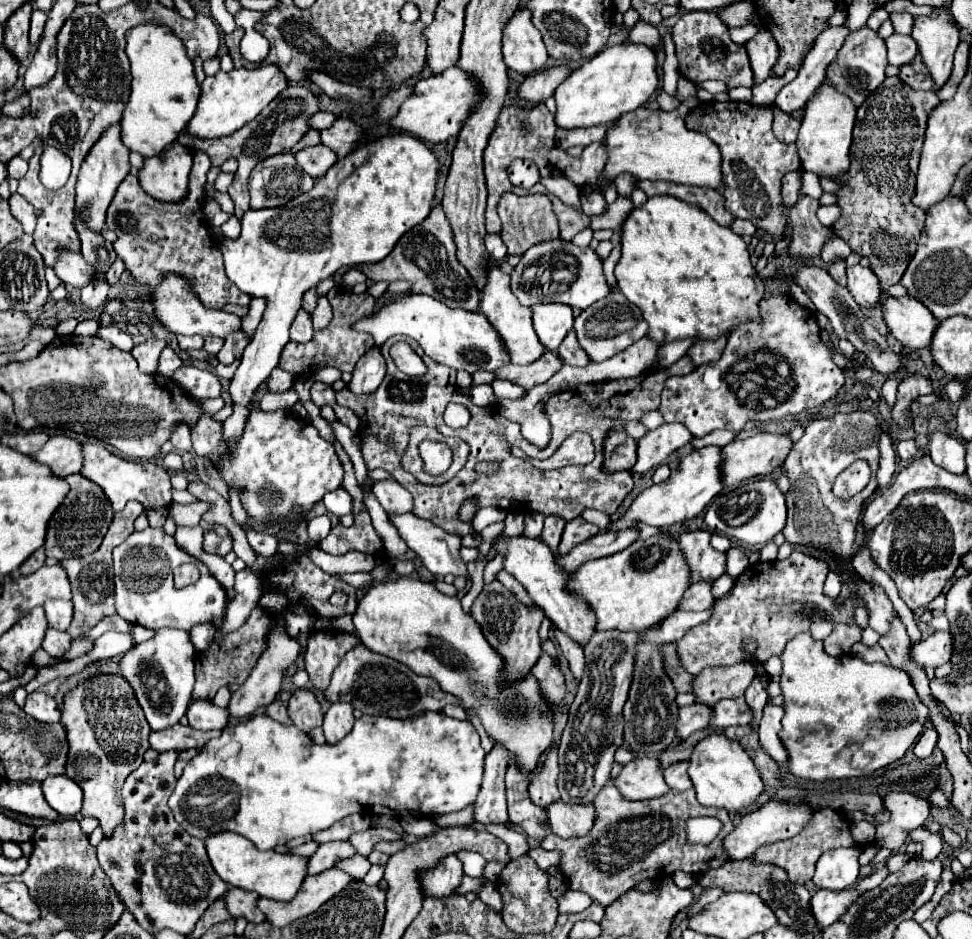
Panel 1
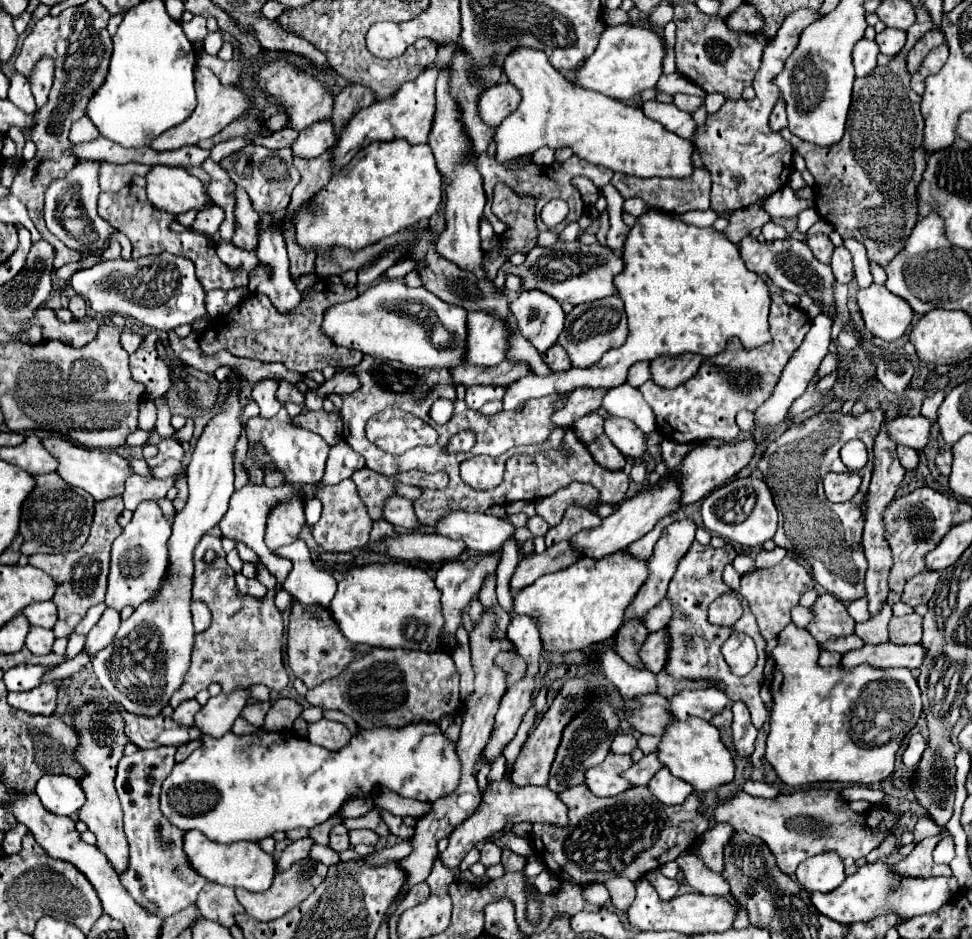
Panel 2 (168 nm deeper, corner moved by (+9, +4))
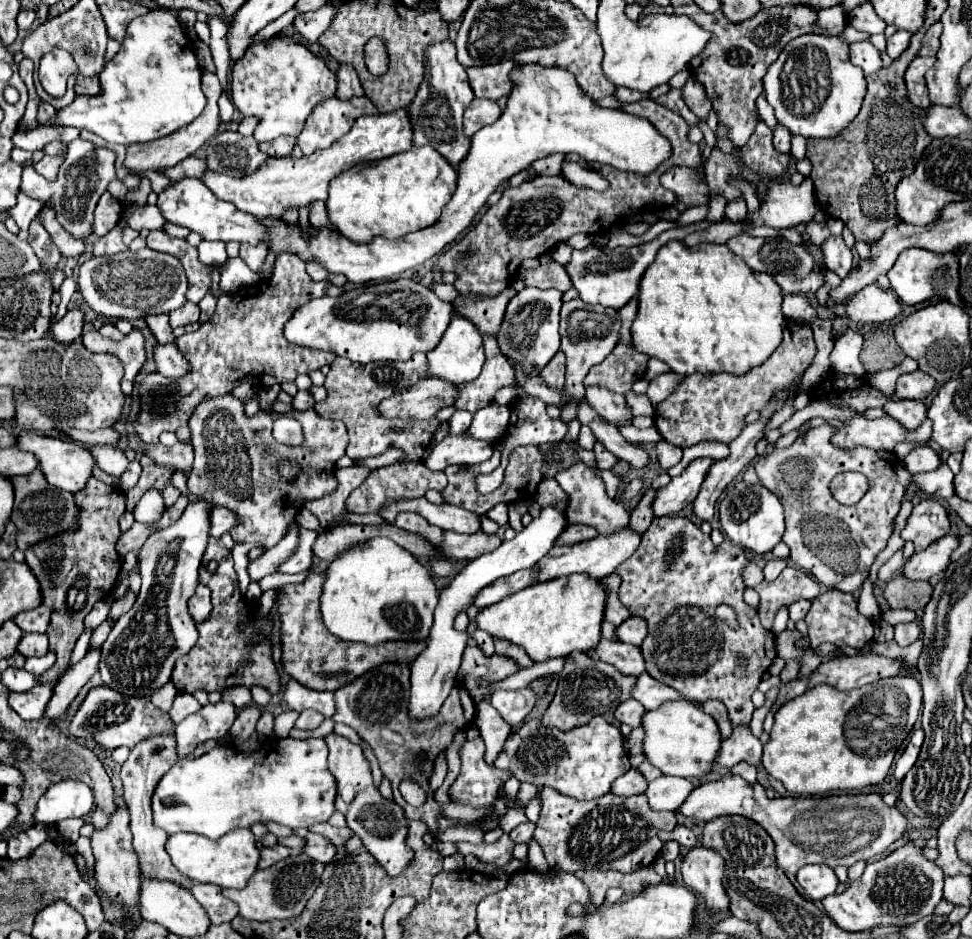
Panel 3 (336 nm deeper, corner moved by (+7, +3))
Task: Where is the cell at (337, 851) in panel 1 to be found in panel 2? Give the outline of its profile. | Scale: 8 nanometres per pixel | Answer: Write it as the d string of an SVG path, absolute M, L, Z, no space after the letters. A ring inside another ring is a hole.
M301 838L301 840L293 842L291 846L287 846L287 848L283 850L283 854L277 858L277 870L283 872L283 870L291 868L297 860L307 858L309 852L311 852L311 848L313 848L313 844L315 844L313 838Z

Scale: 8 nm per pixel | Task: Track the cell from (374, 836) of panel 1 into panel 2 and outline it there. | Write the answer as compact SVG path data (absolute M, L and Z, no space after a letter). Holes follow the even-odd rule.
M337 824L333 830L331 830L331 848L335 852L343 852L349 848L349 828L343 826L343 824Z

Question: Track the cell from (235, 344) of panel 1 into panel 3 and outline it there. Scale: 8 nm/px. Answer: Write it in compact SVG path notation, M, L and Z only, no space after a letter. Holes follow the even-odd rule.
M279 255L275 261L275 273L271 279L259 281L251 289L225 293L219 289L219 269L209 267L211 293L217 299L217 309L211 321L203 323L195 333L185 333L177 339L179 351L191 365L191 373L179 379L167 379L161 373L149 373L137 385L139 391L139 415L135 419L135 433L147 441L157 443L163 431L177 431L179 425L187 425L195 407L205 397L227 395L243 377L255 377L265 385L273 381L277 385L295 381L299 373L311 373L323 365L331 365L333 353L307 349L289 343L283 337L283 325L291 319L295 309L317 297L337 297L343 293L327 281L315 283L305 271L305 263L291 255Z

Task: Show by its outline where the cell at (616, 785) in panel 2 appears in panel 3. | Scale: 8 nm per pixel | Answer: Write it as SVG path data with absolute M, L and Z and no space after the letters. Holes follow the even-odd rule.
M599 715L571 731L547 727L541 719L529 719L507 737L495 759L495 767L511 771L521 783L533 783L537 787L549 785L575 799L597 799L609 793L611 783L631 769L621 731Z

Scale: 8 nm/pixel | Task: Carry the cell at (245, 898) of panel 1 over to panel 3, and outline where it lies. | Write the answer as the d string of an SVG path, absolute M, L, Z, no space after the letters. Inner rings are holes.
M195 883L191 887L191 893L207 911L207 917L209 917L211 923L227 923L227 921L233 921L233 917L237 917L235 903L227 901L221 895L221 889L217 885Z

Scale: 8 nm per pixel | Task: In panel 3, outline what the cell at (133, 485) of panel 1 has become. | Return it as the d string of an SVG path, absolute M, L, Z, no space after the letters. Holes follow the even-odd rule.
M19 431L17 435L17 447L21 451L31 451L35 455L35 459L39 461L39 467L47 479L47 483L51 487L75 493L79 489L85 487L91 469L97 465L95 459L91 457L91 453L87 449L83 449L81 443L77 441L65 441L59 437L47 437L47 435L39 435L35 431Z

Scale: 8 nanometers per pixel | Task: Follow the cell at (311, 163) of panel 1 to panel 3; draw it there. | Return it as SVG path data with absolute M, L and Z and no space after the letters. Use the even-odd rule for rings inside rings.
M331 97L315 105L305 121L305 129L297 137L303 155L311 155L317 149L325 149L345 133L349 133L353 121L361 115L377 115L377 107L369 97L351 97L341 101Z

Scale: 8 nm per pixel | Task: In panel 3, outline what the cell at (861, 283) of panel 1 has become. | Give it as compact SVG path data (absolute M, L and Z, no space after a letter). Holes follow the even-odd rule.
M829 237L827 241L823 241L821 245L823 257L825 257L825 265L827 269L835 271L839 277L847 277L847 273L853 267L853 253L851 249L845 245L843 237Z

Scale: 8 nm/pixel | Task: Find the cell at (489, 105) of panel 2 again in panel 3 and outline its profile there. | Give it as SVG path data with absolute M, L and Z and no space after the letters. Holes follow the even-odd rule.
M475 97L471 101L471 105L465 109L465 115L463 115L463 131L465 131L465 135L471 137L473 133L483 129L485 125L495 123L499 115L501 115L501 109L499 109L499 105L495 101Z

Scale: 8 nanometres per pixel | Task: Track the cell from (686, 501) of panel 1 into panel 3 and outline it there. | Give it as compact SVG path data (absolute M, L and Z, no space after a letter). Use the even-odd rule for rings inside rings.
M627 527L627 529L623 529L623 533L615 533L615 537L597 535L591 541L583 541L583 545L555 547L555 549L551 549L551 553L547 553L547 557L543 557L537 563L535 583L551 581L551 577L563 577L563 575L571 575L571 573L585 573L591 579L603 579L603 577L615 573L615 569L633 555L633 551L639 547L639 541L641 541L641 537L635 537L635 533L631 533L631 529Z

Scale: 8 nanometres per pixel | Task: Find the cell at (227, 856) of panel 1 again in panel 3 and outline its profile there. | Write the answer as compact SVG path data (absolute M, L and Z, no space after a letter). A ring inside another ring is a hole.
M233 829L219 839L209 839L197 833L175 833L169 835L165 847L181 875L197 883L213 883L219 887L243 889L249 877L257 871L259 851L255 847L255 837L249 829Z

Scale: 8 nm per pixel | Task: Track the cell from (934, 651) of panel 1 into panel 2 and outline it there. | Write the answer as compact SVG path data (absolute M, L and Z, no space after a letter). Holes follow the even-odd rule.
M865 644L859 650L851 650L843 654L843 666L857 666L857 664L871 664L875 668L919 668L925 660L923 644Z

